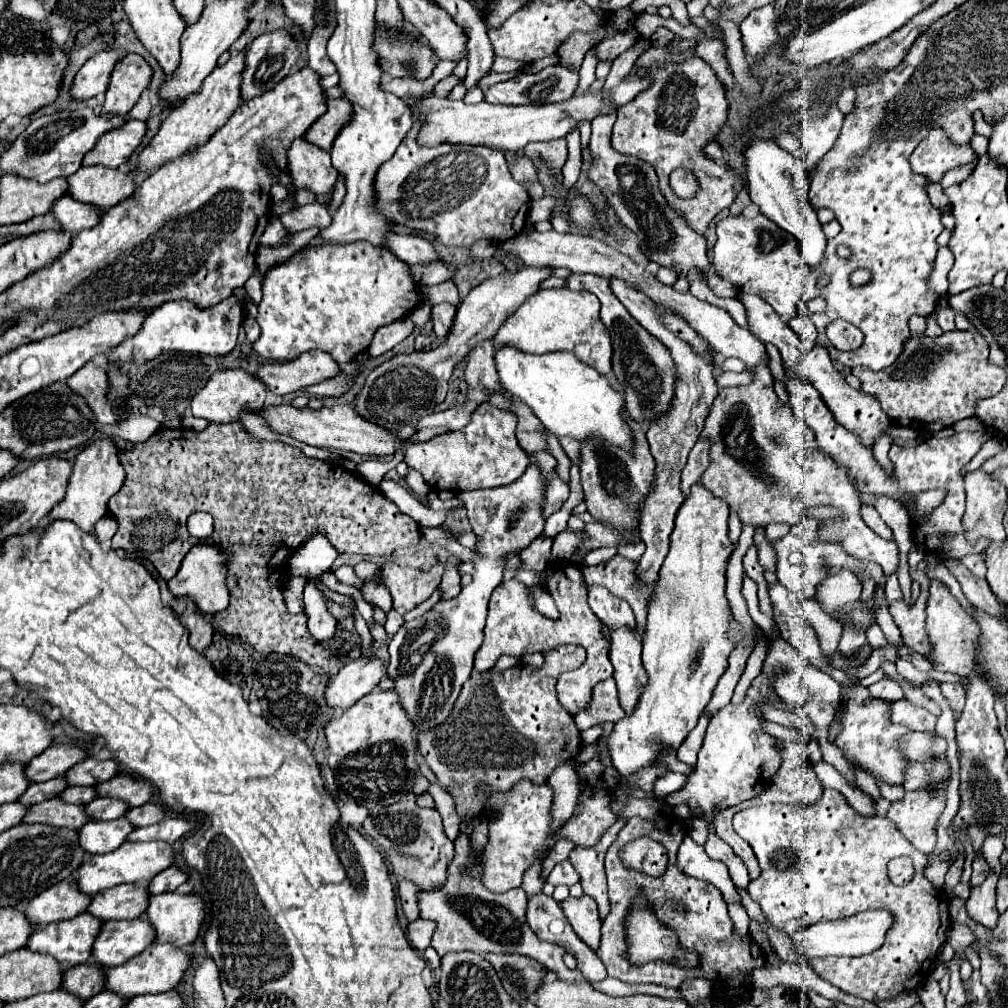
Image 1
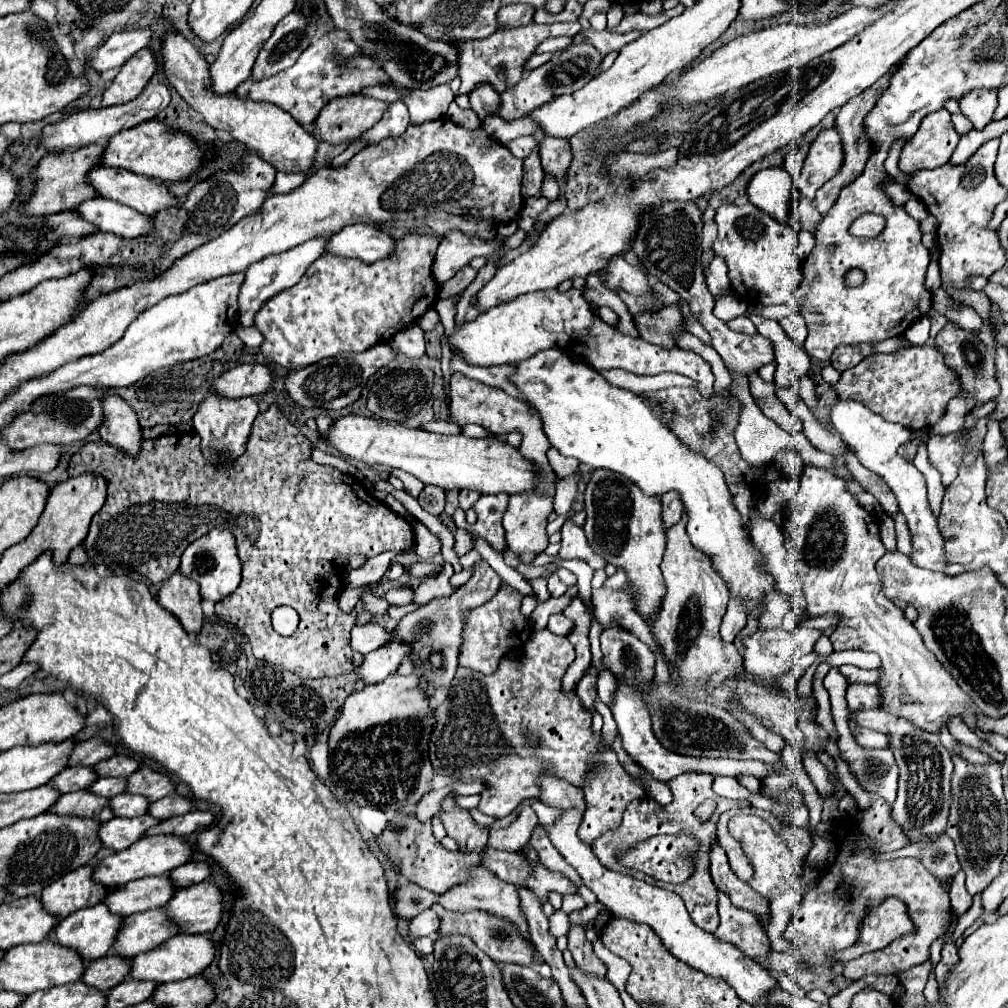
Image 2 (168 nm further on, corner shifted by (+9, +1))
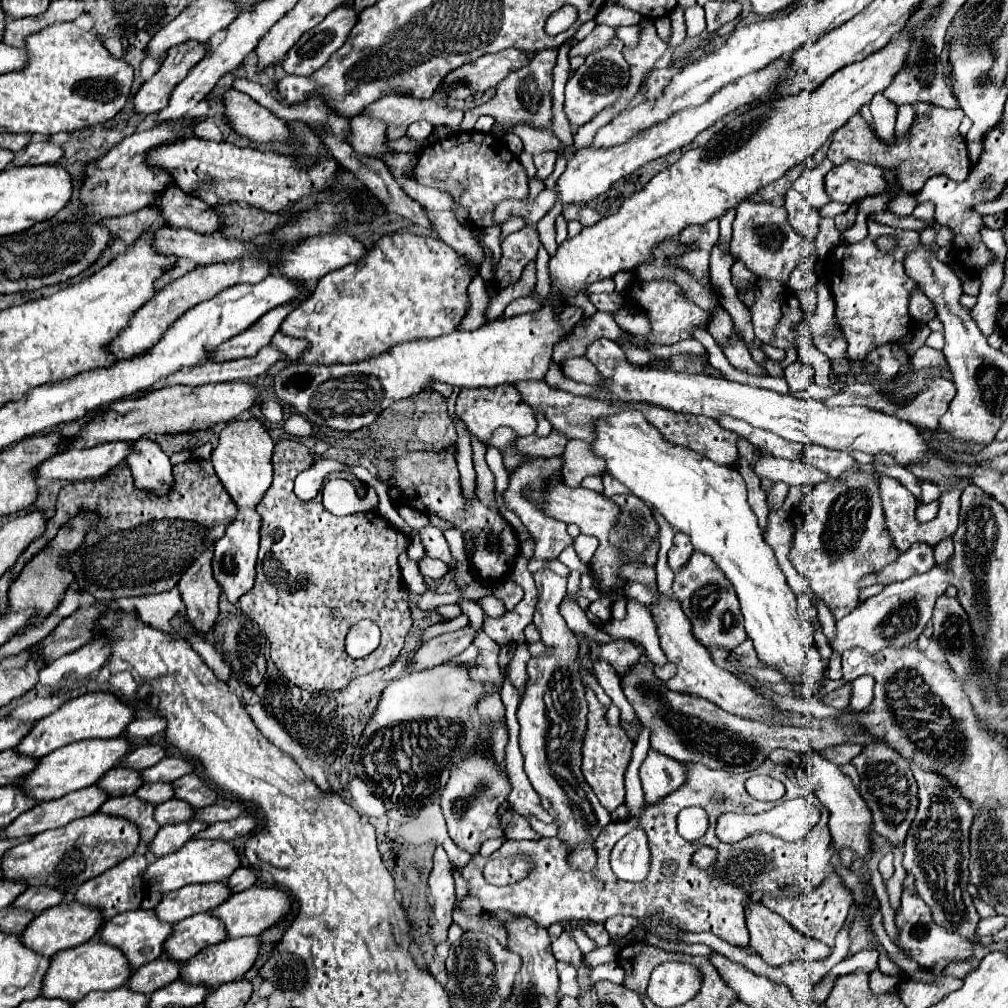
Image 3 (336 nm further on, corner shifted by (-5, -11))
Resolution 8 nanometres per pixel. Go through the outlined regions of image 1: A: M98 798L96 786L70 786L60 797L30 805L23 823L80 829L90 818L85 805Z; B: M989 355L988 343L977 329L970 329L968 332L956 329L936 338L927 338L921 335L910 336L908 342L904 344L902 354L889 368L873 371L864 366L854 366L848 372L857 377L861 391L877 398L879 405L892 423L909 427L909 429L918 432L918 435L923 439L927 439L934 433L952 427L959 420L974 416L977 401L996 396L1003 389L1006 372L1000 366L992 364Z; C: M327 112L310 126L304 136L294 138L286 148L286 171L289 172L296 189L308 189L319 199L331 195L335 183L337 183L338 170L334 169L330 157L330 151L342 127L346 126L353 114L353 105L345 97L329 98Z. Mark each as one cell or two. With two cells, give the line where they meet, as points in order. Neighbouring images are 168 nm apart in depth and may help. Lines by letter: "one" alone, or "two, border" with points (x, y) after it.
A: two, border (60, 797), (69, 803), (84, 805)
B: one
C: two, border (304, 136), (312, 143), (329, 151)

